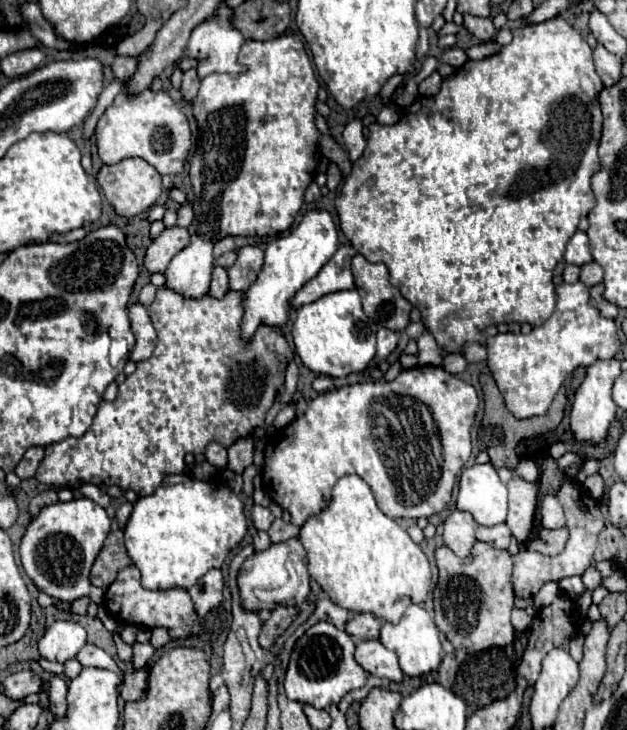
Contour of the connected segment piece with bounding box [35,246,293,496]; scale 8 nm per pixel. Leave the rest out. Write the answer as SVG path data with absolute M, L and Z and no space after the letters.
M245 246L237 250L235 264L229 272L229 290L225 298L215 300L203 296L199 300L183 300L177 292L159 288L155 302L149 306L149 316L157 330L157 346L151 358L137 364L137 370L119 384L119 396L115 402L101 402L93 418L93 424L81 438L65 438L45 448L45 458L37 468L35 478L47 486L79 488L83 484L115 484L123 490L133 490L139 496L151 496L167 474L179 474L185 468L187 452L201 452L209 442L219 442L225 448L235 440L249 436L257 426L263 426L265 414L275 402L279 388L285 382L285 366L293 358L291 348L281 330L259 328L253 342L239 342L239 320L243 316L241 298L251 280L263 266L263 250L257 246Z

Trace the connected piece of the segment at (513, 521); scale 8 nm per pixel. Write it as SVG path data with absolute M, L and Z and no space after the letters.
M513 476L507 484L509 488L509 514L507 526L519 544L525 544L535 528L535 512L539 504L537 484L525 482L519 476Z

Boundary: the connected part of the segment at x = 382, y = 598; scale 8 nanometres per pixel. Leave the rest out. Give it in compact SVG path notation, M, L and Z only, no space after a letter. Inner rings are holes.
M343 476L343 480L335 484L331 504L301 526L299 542L307 552L311 578L329 594L333 604L349 612L373 614L379 620L397 624L407 606L427 600L431 588L431 566L427 556L395 520L377 508L371 490L359 476Z

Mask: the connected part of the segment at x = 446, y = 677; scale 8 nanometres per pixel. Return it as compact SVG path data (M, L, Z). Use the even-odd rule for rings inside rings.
M445 654L441 666L439 666L439 676L437 676L437 682L443 686L443 688L451 688L453 682L455 682L455 674L457 674L457 662L455 662L455 656L453 654Z

